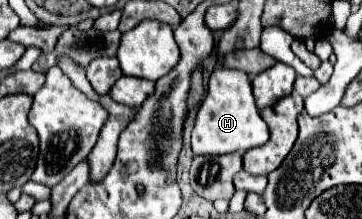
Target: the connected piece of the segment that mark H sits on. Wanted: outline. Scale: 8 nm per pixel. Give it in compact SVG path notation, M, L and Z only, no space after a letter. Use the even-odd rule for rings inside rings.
M223 66L215 68L207 84L207 94L195 116L195 126L191 132L193 154L229 154L235 150L261 146L267 140L269 130L255 106L249 76L241 70L229 70Z

